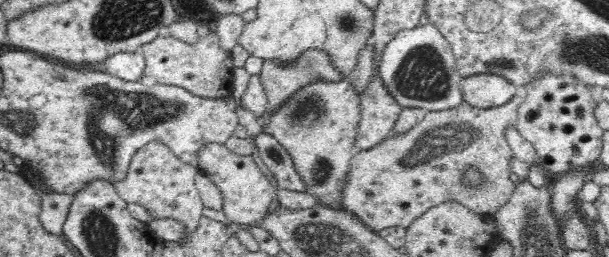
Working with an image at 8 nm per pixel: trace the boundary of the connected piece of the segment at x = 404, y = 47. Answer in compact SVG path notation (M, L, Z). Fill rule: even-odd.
M432 23L403 29L385 45L376 71L389 94L403 108L425 108L441 111L457 107L464 99L460 86L462 77L449 42Z

